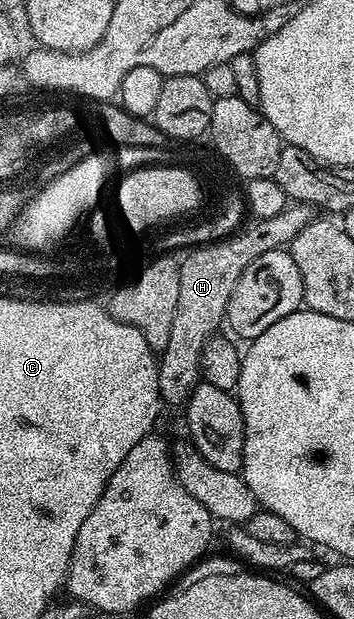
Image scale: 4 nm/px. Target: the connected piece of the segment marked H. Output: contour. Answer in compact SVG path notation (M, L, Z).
M296 202L286 203L279 214L266 220L254 219L253 224L246 223L244 227L227 236L222 240L214 240L212 243L206 243L192 250L186 251L181 260L181 270L179 272L179 306L175 306L175 322L171 322L171 338L167 338L167 346L159 353L159 363L157 373L159 374L159 390L161 399L166 405L178 404L184 405L189 399L193 389L197 387L202 379L201 374L201 355L207 346L207 342L218 335L220 326L225 320L225 311L227 302L231 302L231 290L235 290L235 282L259 258L259 254L267 254L276 248L285 250L292 244L295 238L299 238L306 226L315 218L315 209L311 204L298 204Z

